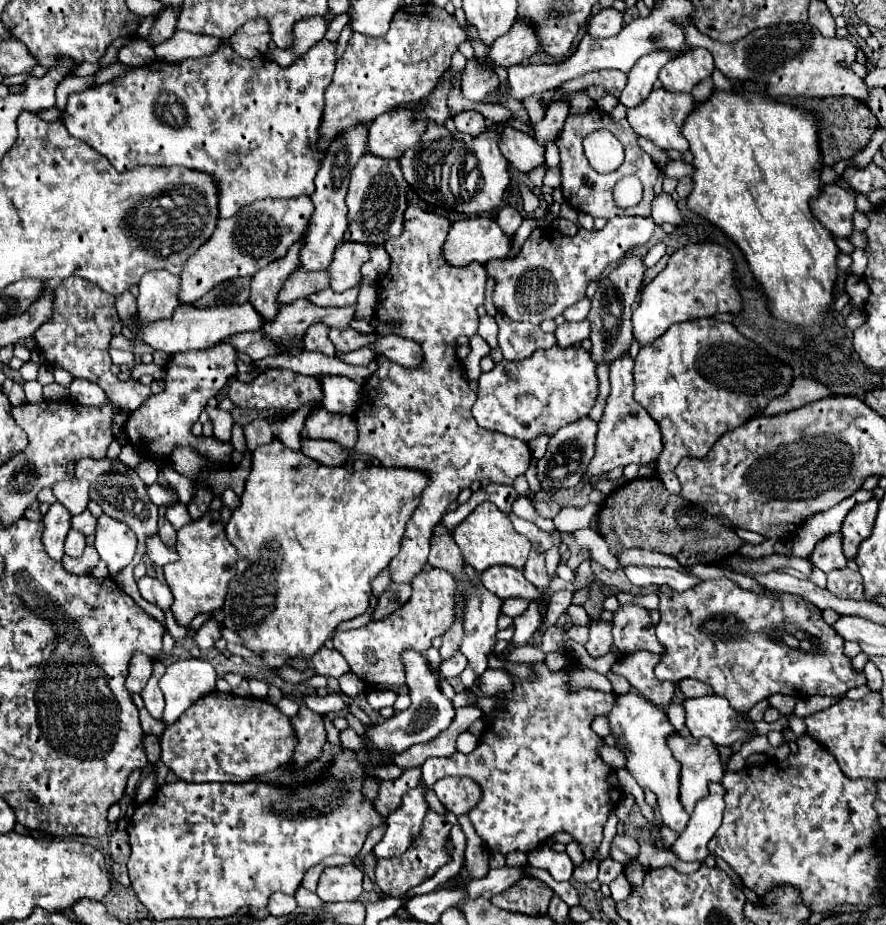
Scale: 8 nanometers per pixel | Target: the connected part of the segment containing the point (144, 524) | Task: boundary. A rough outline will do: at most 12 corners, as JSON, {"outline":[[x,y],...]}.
{"outline":[[81,459],[75,477],[139,539],[157,535],[147,485],[117,459]]}

